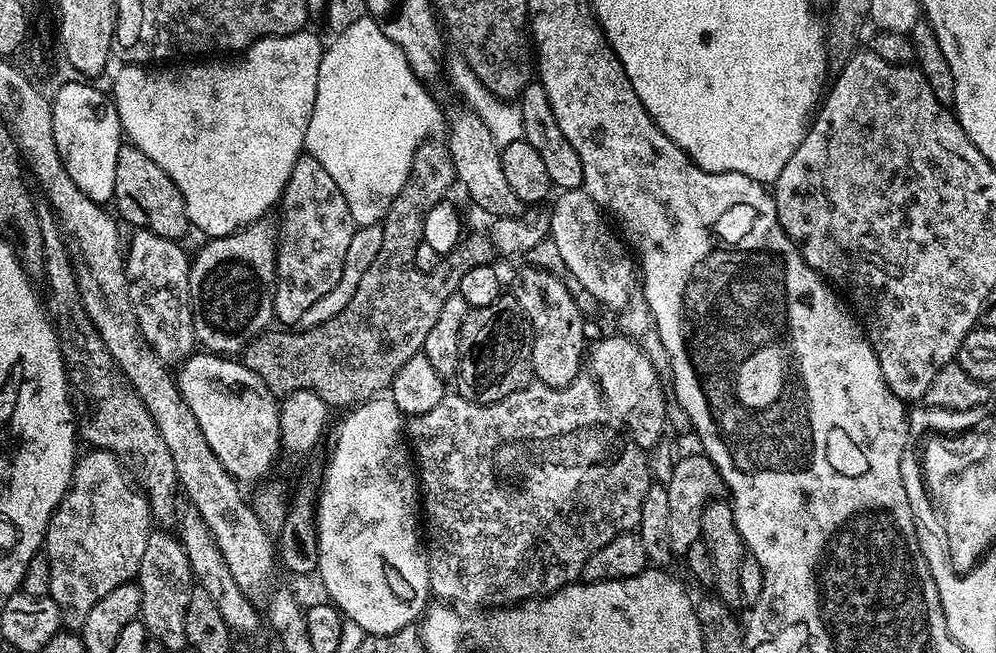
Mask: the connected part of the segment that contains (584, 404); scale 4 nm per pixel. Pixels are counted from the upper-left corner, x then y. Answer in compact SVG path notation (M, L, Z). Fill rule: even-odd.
M581 374L574 378L574 382L570 382L561 388L551 388L539 382L527 384L522 390L518 390L514 394L510 394L506 398L502 398L493 404L475 404L466 398L462 398L459 394L445 394L442 402L438 402L438 406L434 406L434 410L426 410L426 414L411 417L406 424L406 436L410 441L411 451L414 453L414 464L418 469L418 483L422 493L422 512L426 517L426 555L428 558L428 587L431 595L437 601L443 602L449 606L465 606L472 610L479 609L481 606L512 606L517 602L531 600L547 596L556 592L560 588L565 588L567 584L575 584L581 579L580 571L586 562L586 558L590 558L590 554L594 554L594 550L602 550L602 546L606 546L606 542L610 542L610 538L618 538L618 534L623 532L631 532L639 529L640 519L642 518L642 498L646 498L646 490L650 483L648 477L648 460L645 449L639 448L632 437L622 427L621 421L617 419L611 408L604 401L604 397L600 394L600 387L596 384L595 376L591 374Z

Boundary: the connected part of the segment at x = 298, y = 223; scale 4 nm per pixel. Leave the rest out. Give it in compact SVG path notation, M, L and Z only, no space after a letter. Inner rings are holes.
M301 154L294 162L294 170L290 170L290 178L284 187L284 195L278 201L278 213L280 212L280 220L278 219L278 235L276 238L276 288L273 290L273 310L275 319L281 320L281 325L296 326L299 325L302 314L306 314L306 310L310 310L310 306L314 306L314 302L318 302L318 298L322 298L322 294L330 294L330 290L334 290L334 286L338 286L338 278L342 278L342 266L346 262L346 249L350 246L350 238L354 238L357 225L352 222L352 215L346 206L346 198L342 198L342 190L338 190L338 182L334 182L334 178L330 178L330 174L323 168L322 162L318 162L318 158Z

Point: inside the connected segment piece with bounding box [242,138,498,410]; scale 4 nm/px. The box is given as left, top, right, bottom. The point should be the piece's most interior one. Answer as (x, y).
(354, 357)

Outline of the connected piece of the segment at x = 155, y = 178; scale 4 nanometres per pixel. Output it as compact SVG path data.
M131 142L121 143L118 162L114 165L115 204L119 219L125 225L133 224L133 229L152 231L162 238L177 242L183 241L183 236L190 232L186 202L178 186L174 186L174 182L168 177L166 170L158 166L158 162L146 158L146 154L142 154L142 150L138 150Z

